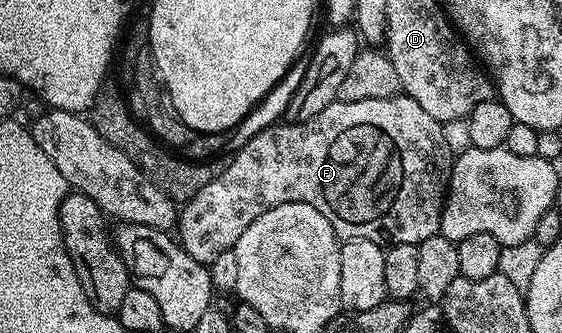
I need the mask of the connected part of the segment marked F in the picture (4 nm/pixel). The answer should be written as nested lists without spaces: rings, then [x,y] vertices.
[[[399,92],[386,99],[360,99],[351,100],[349,103],[335,101],[326,108],[322,108],[322,112],[318,112],[318,116],[310,116],[310,120],[305,122],[284,120],[281,123],[281,126],[268,126],[265,130],[258,131],[236,155],[231,155],[228,158],[228,166],[219,176],[210,180],[210,184],[206,184],[206,188],[202,188],[193,198],[183,203],[182,209],[179,211],[178,231],[180,230],[180,234],[178,233],[178,241],[187,254],[194,256],[194,260],[205,264],[218,260],[218,256],[222,256],[222,252],[233,249],[239,237],[246,231],[246,228],[249,228],[250,224],[254,223],[254,220],[257,220],[258,216],[262,216],[264,212],[268,212],[272,208],[277,208],[278,205],[291,202],[310,204],[311,207],[322,212],[341,240],[365,238],[381,244],[401,242],[402,244],[419,246],[422,240],[430,240],[430,236],[440,233],[440,211],[444,209],[454,155],[446,144],[443,125],[438,120],[434,120],[434,116],[430,116],[430,112],[425,112],[418,105],[418,100]]]

